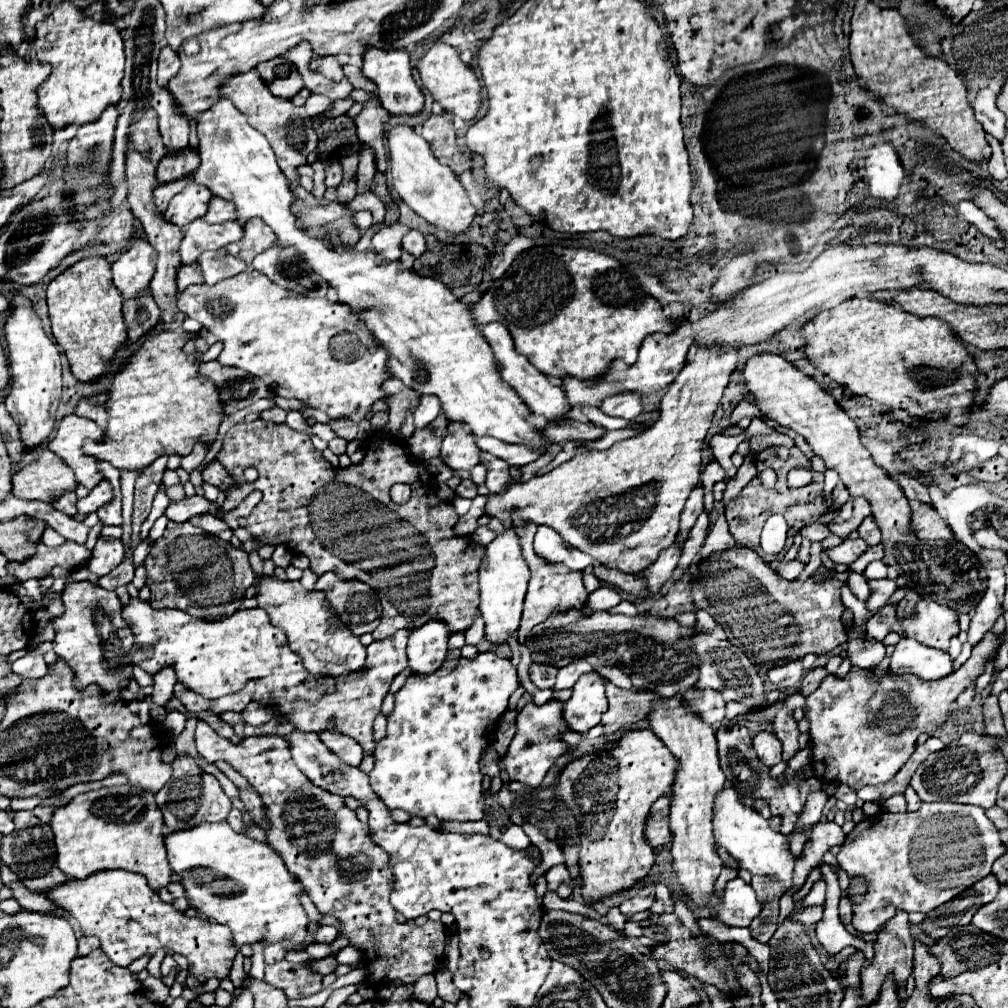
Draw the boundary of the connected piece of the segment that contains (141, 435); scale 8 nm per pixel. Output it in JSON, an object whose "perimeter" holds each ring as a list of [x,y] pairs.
{"perimeter":[[[162,332],[156,338],[150,338],[142,344],[142,348],[128,360],[126,368],[112,376],[112,390],[106,406],[92,406],[88,400],[80,400],[76,414],[94,420],[104,432],[108,432],[108,440],[104,444],[90,442],[84,444],[84,452],[96,456],[98,460],[106,460],[118,470],[144,470],[160,456],[188,456],[196,442],[204,442],[206,446],[214,444],[218,426],[224,418],[222,400],[218,396],[218,388],[212,380],[200,376],[200,356],[210,348],[206,340],[198,340],[198,350],[194,354],[184,354],[184,344],[196,338],[196,334],[172,334]]]}

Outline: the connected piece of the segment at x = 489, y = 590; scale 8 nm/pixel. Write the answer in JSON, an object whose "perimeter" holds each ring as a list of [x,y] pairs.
{"perimeter":[[[514,528],[500,534],[492,544],[486,546],[486,556],[480,566],[480,612],[486,622],[486,634],[484,640],[498,646],[508,642],[512,636],[516,636],[516,630],[520,626],[522,618],[522,602],[526,596],[526,586],[530,580],[530,570],[526,566],[526,560],[520,552],[520,538],[516,536]]]}

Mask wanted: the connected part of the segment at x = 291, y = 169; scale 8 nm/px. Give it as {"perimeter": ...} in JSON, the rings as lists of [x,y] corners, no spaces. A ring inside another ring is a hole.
{"perimeter":[[[256,70],[232,76],[232,80],[228,80],[228,84],[220,92],[222,92],[224,98],[230,98],[234,102],[234,106],[242,114],[248,116],[248,122],[250,122],[252,128],[256,128],[258,132],[262,132],[268,138],[270,146],[276,152],[276,160],[278,160],[280,170],[284,172],[284,176],[292,184],[296,184],[300,180],[296,168],[302,166],[302,164],[306,164],[308,154],[312,150],[316,150],[316,146],[318,146],[318,136],[312,130],[312,120],[306,114],[304,106],[298,108],[290,100],[280,100],[280,98],[272,96],[268,92],[268,86],[260,80],[260,76],[258,76]]]}

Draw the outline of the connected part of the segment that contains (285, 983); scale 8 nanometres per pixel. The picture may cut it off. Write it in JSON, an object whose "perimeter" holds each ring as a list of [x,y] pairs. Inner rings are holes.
{"perimeter":[[[285,959],[266,966],[264,982],[284,990],[288,998],[310,996],[322,988],[322,976],[311,970],[308,962],[292,963]]]}

